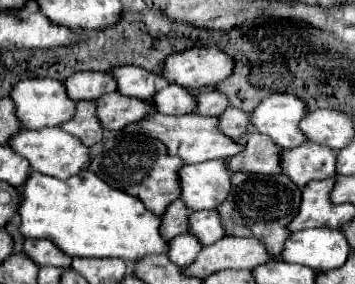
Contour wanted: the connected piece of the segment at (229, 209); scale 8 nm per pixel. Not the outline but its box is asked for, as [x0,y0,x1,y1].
[218,172,302,254]

